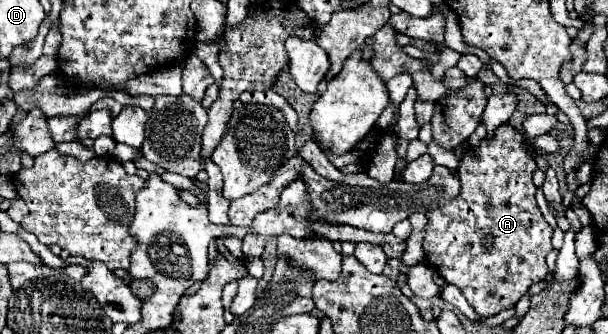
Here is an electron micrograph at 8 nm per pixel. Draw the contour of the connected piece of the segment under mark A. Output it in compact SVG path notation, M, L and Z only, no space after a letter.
M502 125L492 139L486 137L478 147L470 147L458 167L462 183L460 195L448 205L428 213L426 235L422 241L424 263L448 283L456 285L480 317L492 317L504 309L512 309L528 287L540 283L548 273L546 255L552 251L552 227L536 205L536 185L532 183L536 161L526 153L524 141L520 131Z

